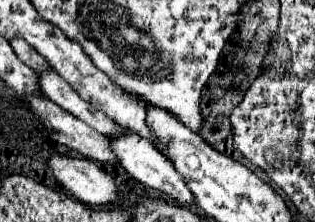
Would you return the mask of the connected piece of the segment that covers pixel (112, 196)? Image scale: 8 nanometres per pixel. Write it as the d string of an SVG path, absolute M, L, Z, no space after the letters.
M55 153L47 167L69 193L87 205L111 205L119 197L115 179L95 161Z

